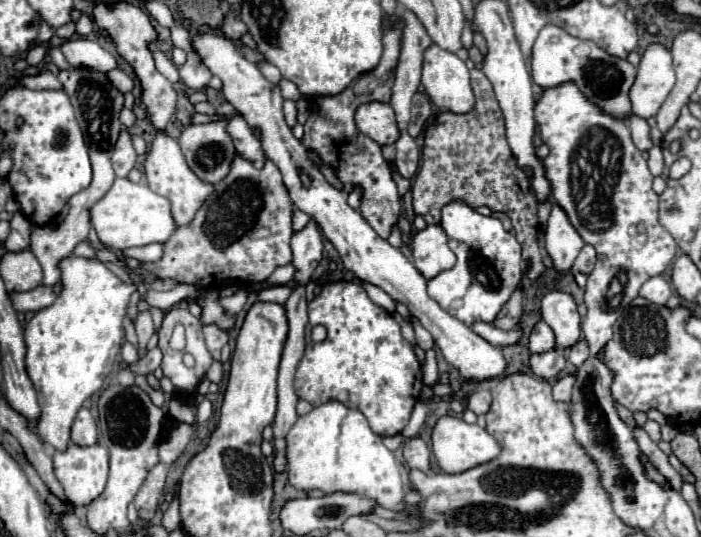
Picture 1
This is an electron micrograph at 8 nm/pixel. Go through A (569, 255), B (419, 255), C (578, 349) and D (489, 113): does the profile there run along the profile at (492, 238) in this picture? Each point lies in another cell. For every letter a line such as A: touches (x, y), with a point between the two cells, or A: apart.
A: apart
B: touches (450, 250)
C: apart
D: touches (450, 201)

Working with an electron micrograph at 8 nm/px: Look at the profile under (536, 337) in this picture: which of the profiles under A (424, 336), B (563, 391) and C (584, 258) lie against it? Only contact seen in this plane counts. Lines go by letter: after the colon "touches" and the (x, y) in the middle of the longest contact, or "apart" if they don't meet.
A: apart
B: apart
C: apart

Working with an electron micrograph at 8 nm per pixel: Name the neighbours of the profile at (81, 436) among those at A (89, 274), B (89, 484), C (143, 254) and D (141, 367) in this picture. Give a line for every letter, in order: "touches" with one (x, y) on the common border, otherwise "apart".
A: touches (72, 423)
B: touches (82, 445)
C: apart
D: apart

